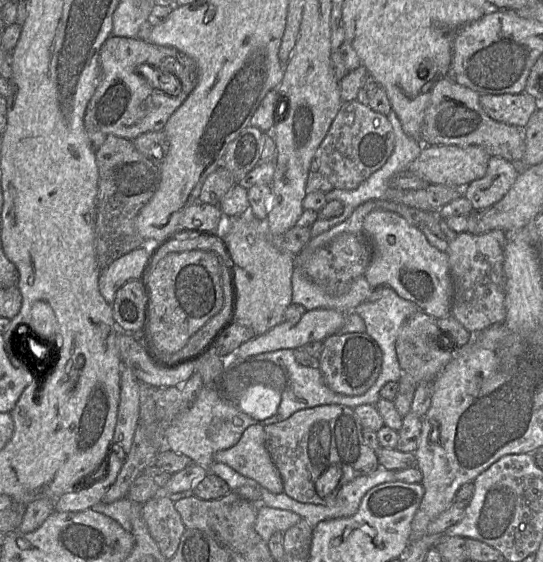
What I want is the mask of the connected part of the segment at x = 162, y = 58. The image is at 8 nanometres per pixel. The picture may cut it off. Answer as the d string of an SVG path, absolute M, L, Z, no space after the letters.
M111 35L106 40L106 42L103 44L103 46L100 50L100 66L101 66L100 82L99 82L97 89L95 90L93 96L91 97L91 99L90 99L88 105L87 105L86 113L85 113L85 116L84 116L84 123L85 123L85 127L86 127L87 131L88 130L99 130L106 135L115 135L117 137L122 137L122 138L129 139L129 140L134 140L139 135L146 133L146 132L163 131L167 121L170 118L170 116L182 105L182 103L186 100L186 98L189 96L189 94L193 91L193 89L196 86L196 83L197 83L197 66L196 66L196 81L191 80L188 83L183 82L183 85L178 83L178 85L176 85L176 87L175 87L175 90L168 91L166 89L154 89L154 88L152 88L148 84L147 80L139 72L138 68L139 68L140 65L149 65L151 67L158 69L159 72L160 72L158 77L160 77L160 80L162 80L162 79L167 79L167 78L172 77L172 76L166 76L165 72L169 72L169 71L163 71L163 70L172 70L172 67L195 67L196 63L190 56L178 51L177 49L175 49L173 47L158 46L158 45L152 44L148 40L142 40L138 37L131 38L131 37L119 37L119 36Z

